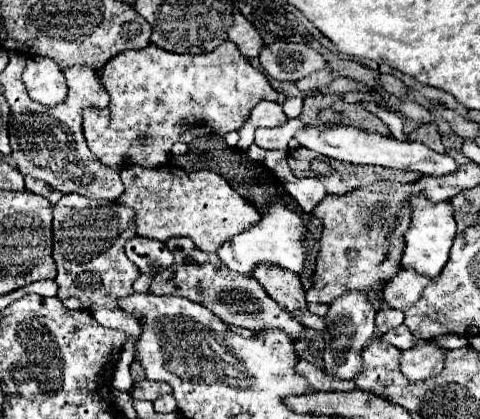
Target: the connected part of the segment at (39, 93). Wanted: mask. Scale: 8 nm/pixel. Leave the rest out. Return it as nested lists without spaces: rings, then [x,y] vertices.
[[[30,57],[22,73],[30,99],[40,105],[56,107],[66,101],[68,85],[60,67],[50,57]]]

